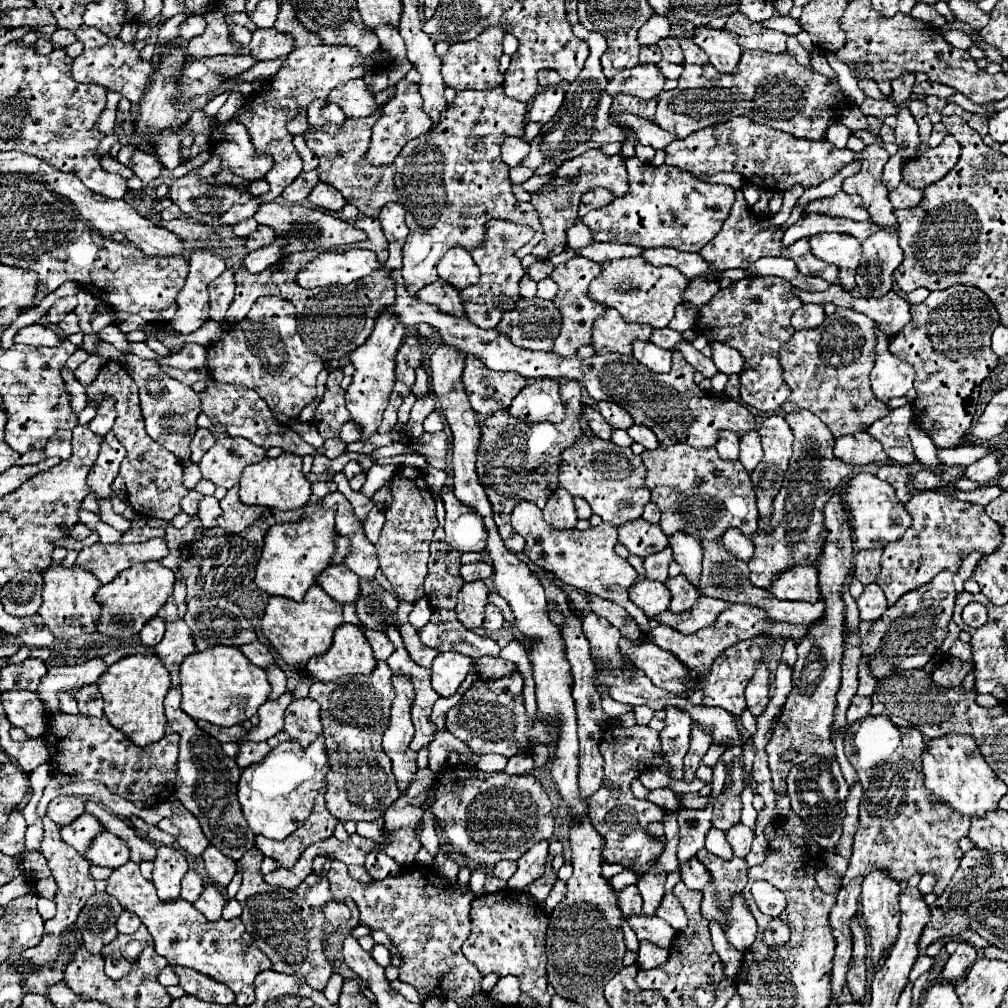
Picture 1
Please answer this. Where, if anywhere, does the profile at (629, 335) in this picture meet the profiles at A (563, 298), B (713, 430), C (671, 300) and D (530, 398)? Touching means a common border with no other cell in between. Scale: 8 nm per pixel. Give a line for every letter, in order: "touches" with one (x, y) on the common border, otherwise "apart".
A: touches (592, 326)
B: touches (614, 352)
C: touches (629, 321)
D: apart

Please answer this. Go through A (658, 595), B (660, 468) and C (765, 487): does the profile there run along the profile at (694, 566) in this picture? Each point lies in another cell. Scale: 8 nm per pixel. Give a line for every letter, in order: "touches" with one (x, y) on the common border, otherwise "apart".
A: apart
B: touches (686, 533)
C: apart

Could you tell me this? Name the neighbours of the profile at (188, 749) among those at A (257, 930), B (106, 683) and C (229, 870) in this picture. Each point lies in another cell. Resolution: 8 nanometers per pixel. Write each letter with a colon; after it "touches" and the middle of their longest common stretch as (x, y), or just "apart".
A: touches (245, 853)
B: touches (163, 705)
C: touches (222, 852)

